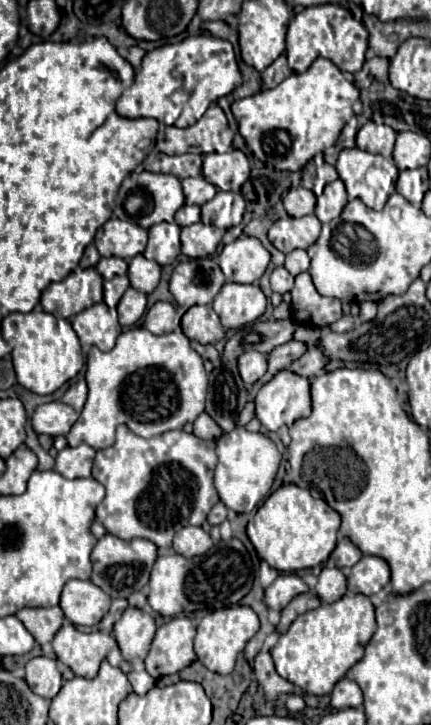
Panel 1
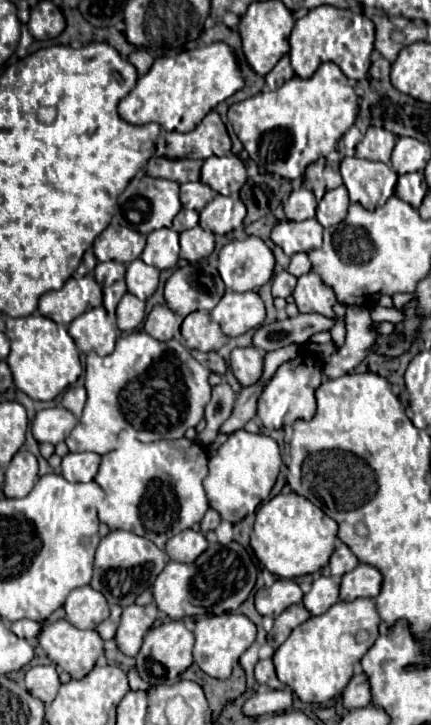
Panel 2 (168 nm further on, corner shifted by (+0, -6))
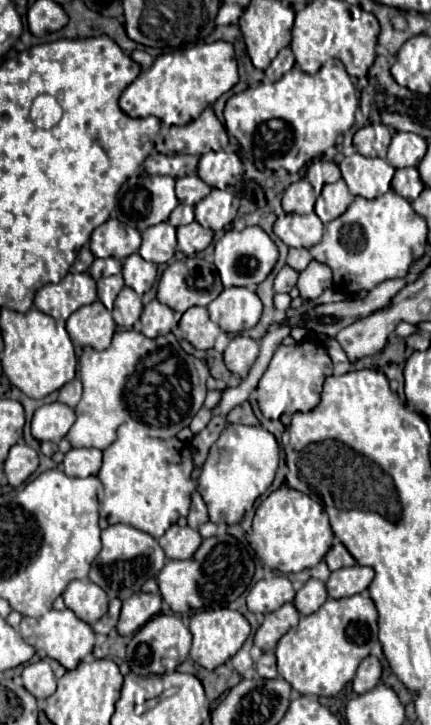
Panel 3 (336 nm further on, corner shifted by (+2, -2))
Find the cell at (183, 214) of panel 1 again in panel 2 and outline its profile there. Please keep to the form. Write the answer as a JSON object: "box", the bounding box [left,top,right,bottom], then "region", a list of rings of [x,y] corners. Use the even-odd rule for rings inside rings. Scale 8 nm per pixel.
{"box":[174,210,198,232],"region":[[[180,210],[174,218],[174,230],[176,232],[184,232],[188,228],[194,228],[198,226],[198,212],[196,210]]]}

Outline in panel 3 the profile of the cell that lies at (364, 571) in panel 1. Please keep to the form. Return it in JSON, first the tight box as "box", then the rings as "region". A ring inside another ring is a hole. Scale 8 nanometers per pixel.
{"box":[326,566,374,598],"region":[[[350,566],[334,570],[326,582],[326,590],[330,598],[344,598],[364,592],[374,578],[374,570],[366,566]]]}

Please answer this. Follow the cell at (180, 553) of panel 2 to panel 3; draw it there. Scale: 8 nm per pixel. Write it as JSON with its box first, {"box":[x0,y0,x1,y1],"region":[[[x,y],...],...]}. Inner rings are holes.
{"box":[158,524,202,560],"region":[[[174,524],[164,532],[164,536],[158,542],[164,548],[168,558],[172,558],[172,560],[188,560],[198,550],[198,546],[202,542],[202,536],[194,528]]]}

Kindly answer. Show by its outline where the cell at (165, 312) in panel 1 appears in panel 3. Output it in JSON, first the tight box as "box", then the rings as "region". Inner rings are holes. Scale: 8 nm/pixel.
{"box":[140,300,174,338],"region":[[[152,300],[150,304],[144,306],[144,312],[140,316],[140,324],[142,324],[142,334],[148,338],[168,334],[174,326],[174,312],[166,304]]]}

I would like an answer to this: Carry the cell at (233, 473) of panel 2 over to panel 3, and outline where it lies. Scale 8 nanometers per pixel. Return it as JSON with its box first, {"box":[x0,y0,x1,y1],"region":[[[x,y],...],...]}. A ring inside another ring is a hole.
{"box":[198,424,278,524],"region":[[[228,424],[220,438],[212,444],[198,478],[198,492],[206,502],[208,518],[216,524],[238,524],[246,510],[254,506],[256,498],[262,496],[272,484],[274,472],[278,468],[278,454],[278,442],[266,428]]]}

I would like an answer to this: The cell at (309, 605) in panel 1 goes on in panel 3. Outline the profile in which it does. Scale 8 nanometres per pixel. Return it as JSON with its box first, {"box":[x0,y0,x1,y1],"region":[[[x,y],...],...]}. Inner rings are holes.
{"box":[254,604,300,652],"region":[[[284,604],[280,610],[266,614],[262,626],[254,634],[254,644],[262,652],[274,652],[278,640],[294,626],[298,626],[300,614],[294,604]]]}

